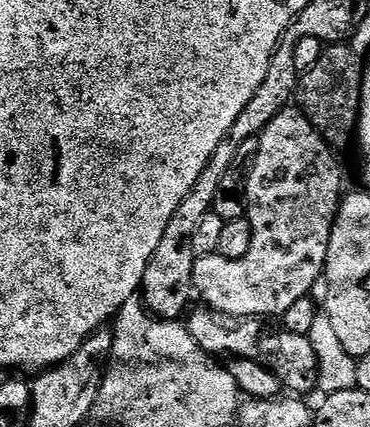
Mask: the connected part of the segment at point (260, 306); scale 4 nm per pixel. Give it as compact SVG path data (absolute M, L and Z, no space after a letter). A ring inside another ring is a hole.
M288 106L276 114L259 133L257 143L259 149L251 167L250 179L259 180L259 221L256 219L251 225L253 242L249 254L240 260L230 260L218 254L201 256L193 266L194 291L198 299L200 296L207 303L204 305L220 317L236 316L239 322L255 318L251 316L282 318L293 302L308 295L318 280L320 283L327 267L329 238L344 191L343 176L331 157L334 155L302 112L294 107Z

